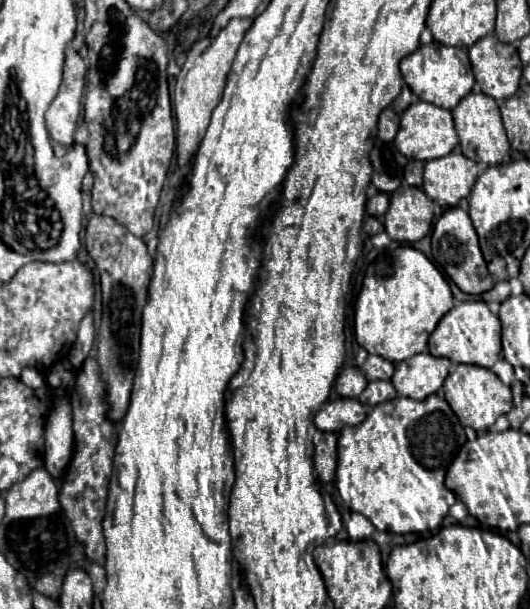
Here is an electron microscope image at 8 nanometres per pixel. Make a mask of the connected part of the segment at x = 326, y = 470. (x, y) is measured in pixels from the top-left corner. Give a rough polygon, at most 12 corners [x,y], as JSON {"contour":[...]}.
{"contour":[[335,433],[315,445],[315,473],[325,483],[335,477]]}

